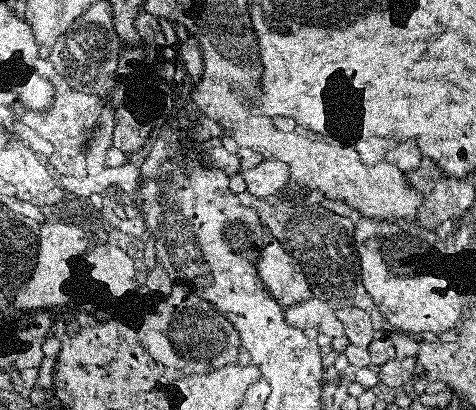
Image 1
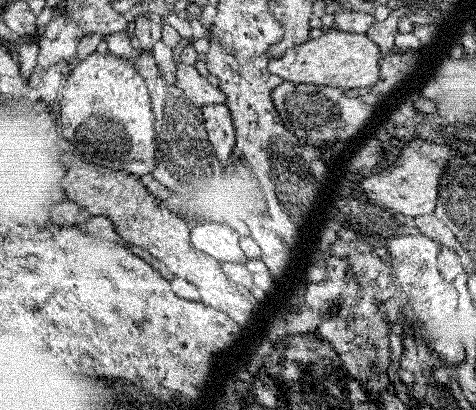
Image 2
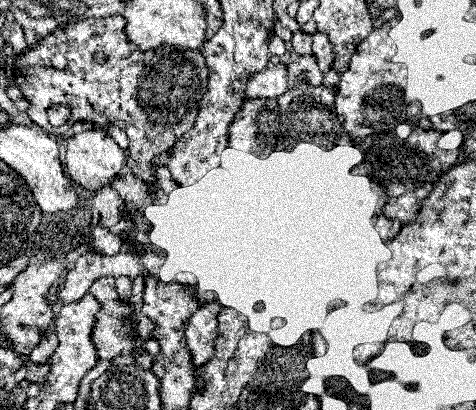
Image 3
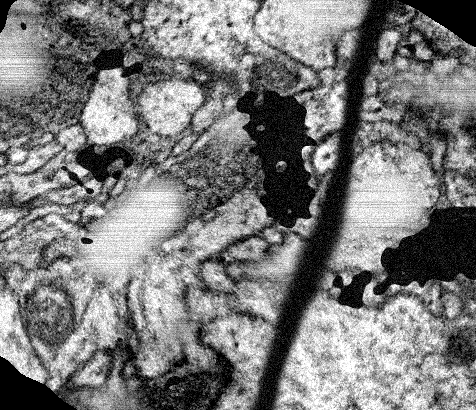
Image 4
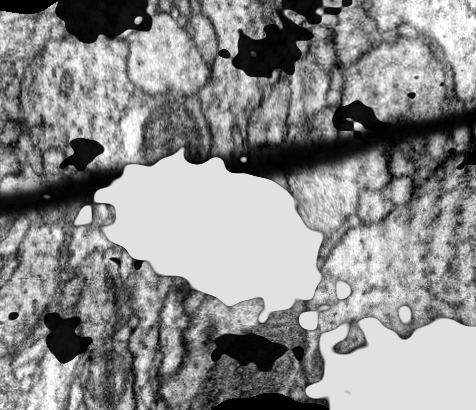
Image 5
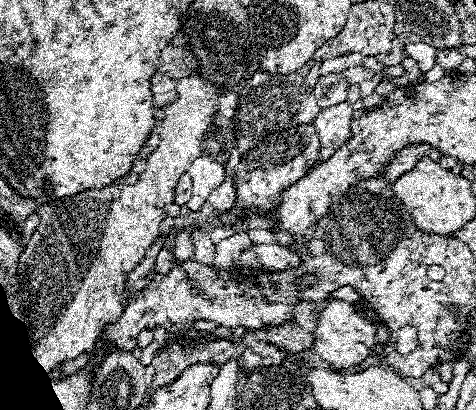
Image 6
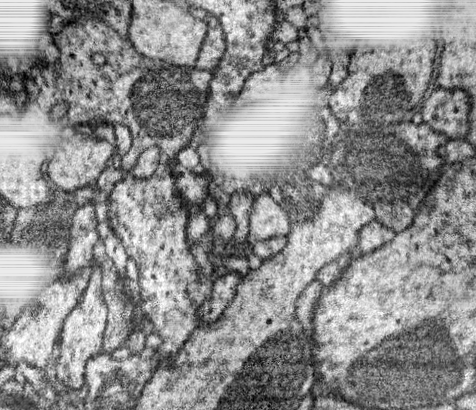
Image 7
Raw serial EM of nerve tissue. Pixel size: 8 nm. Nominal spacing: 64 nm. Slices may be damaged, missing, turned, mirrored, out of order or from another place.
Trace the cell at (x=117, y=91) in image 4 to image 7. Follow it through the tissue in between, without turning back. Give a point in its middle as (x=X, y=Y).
(x=9, y=164)

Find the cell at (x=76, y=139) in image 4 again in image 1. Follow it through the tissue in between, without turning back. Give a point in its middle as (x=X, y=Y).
(x=26, y=209)

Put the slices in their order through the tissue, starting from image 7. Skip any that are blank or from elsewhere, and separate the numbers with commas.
7, 6, 3, 5, 1, 2, 4

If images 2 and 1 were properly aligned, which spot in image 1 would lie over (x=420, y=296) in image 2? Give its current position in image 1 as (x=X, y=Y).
(x=20, y=163)

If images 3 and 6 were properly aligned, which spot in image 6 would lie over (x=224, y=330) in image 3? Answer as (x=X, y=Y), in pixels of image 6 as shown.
(x=134, y=265)

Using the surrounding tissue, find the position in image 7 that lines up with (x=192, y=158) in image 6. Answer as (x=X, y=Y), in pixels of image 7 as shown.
(x=294, y=231)

